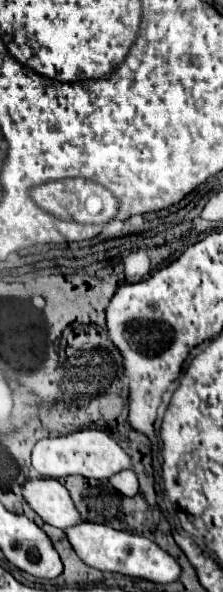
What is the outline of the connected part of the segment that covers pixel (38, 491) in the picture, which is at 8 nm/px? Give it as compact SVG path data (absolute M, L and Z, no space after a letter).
M53 478L25 480L23 498L33 508L33 512L37 512L43 518L45 524L63 530L81 522L81 516L75 510L67 488Z

